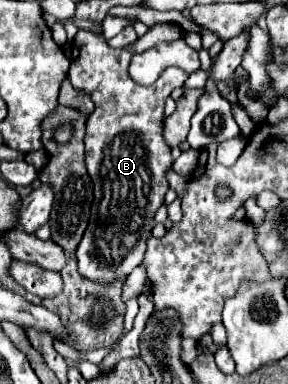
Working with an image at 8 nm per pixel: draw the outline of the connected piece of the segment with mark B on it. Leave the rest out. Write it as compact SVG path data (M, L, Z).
M157 23L153 25L141 39L137 39L131 45L131 51L127 47L123 49L113 49L105 43L103 35L93 35L91 31L77 31L73 45L71 45L71 67L69 67L69 79L75 89L81 89L91 95L95 101L95 111L87 119L87 135L85 135L85 165L87 171L93 179L93 209L91 209L91 219L85 229L85 235L75 251L77 257L77 267L79 273L99 285L109 285L111 281L127 277L141 261L145 255L145 241L151 235L151 229L155 225L153 217L155 211L161 207L165 191L169 189L165 171L171 167L171 149L163 141L163 105L165 97L171 95L173 89L183 87L187 81L187 73L181 71L179 67L167 67L159 79L145 87L145 85L135 85L135 81L129 75L129 63L133 57L133 51L147 51L155 47L157 43L169 43L177 39L185 39L187 31L179 27L177 23Z

